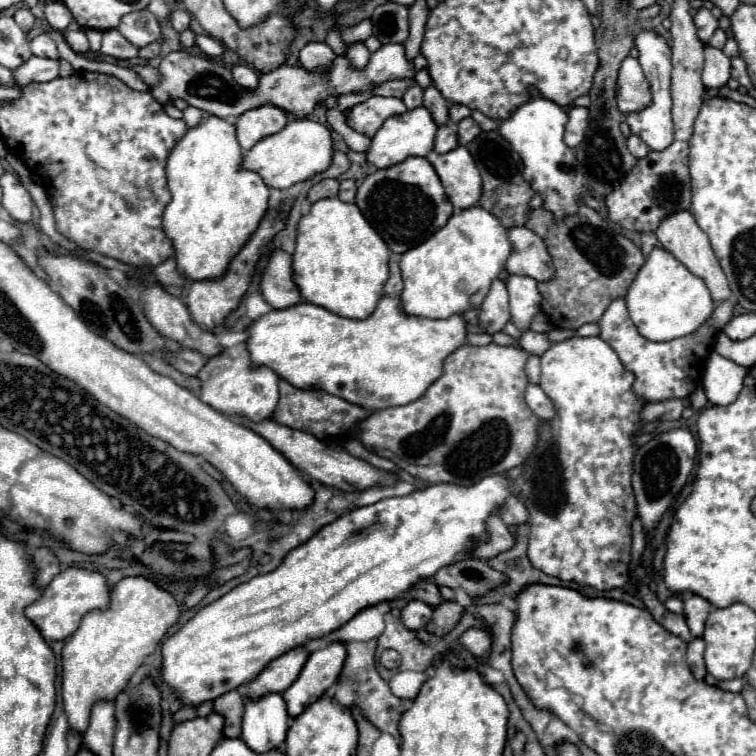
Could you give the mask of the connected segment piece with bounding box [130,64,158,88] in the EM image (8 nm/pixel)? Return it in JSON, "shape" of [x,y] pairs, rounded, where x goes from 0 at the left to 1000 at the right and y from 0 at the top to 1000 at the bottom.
{"shape":[[[196,85],[193,87],[172,87],[172,93],[180,95],[190,106],[190,111],[196,116],[204,116],[204,108],[209,108],[209,93],[201,90],[201,87],[196,87]]]}

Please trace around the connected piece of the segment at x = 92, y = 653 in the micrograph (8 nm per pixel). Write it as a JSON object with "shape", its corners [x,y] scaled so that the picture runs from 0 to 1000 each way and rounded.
{"shape":[[[164,765],[148,778],[146,802],[140,807],[122,807],[108,817],[106,831],[82,857],[82,926],[95,968],[108,971],[114,966],[124,929],[151,926],[188,876],[206,860],[238,810],[259,802],[272,786],[275,778],[262,770],[249,783],[243,802],[238,802],[222,783],[212,780],[196,765]]]}

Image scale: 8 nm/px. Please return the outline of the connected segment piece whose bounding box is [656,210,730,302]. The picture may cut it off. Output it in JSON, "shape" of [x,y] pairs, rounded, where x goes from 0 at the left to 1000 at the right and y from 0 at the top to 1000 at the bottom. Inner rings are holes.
{"shape":[[[899,278],[899,280],[892,280],[892,283],[881,286],[881,288],[873,294],[870,304],[868,304],[868,315],[870,315],[870,317],[876,320],[876,325],[878,325],[881,331],[886,331],[915,362],[926,365],[926,368],[934,373],[934,378],[937,378],[937,384],[939,384],[944,399],[955,399],[955,397],[966,394],[966,381],[963,381],[960,362],[955,360],[952,347],[950,347],[947,336],[944,336],[944,331],[939,328],[937,312],[934,312],[931,304],[921,296],[921,291],[918,291],[918,286],[915,286],[913,278]]]}

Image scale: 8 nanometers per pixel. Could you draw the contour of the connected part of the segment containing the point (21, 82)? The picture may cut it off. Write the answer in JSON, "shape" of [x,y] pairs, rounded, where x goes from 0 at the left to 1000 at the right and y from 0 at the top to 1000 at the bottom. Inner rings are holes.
{"shape":[[[42,74],[32,87],[16,93],[16,106],[21,114],[37,114],[42,108],[66,108],[77,103],[77,79]]]}

